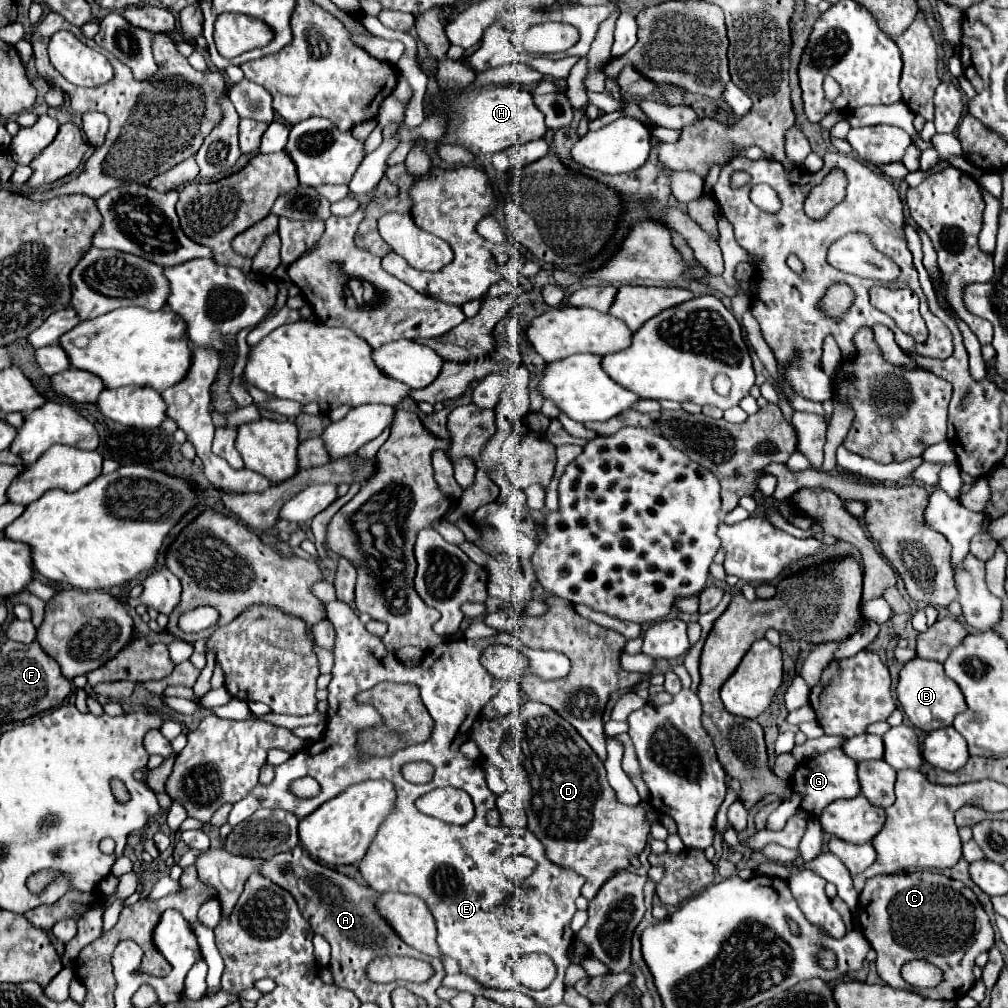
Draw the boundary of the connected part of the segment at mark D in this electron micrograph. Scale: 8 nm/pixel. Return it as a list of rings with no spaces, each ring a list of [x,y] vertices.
[[[523,702],[517,710],[503,718],[485,720],[479,718],[469,732],[469,738],[477,742],[481,754],[501,770],[505,792],[519,794],[527,812],[527,828],[543,842],[547,858],[561,868],[571,868],[587,878],[581,894],[591,900],[601,884],[613,876],[619,868],[631,866],[631,856],[645,850],[649,826],[645,822],[645,806],[623,806],[617,802],[613,788],[607,782],[607,774],[599,756],[579,736],[579,732],[563,720],[549,706],[539,702]]]

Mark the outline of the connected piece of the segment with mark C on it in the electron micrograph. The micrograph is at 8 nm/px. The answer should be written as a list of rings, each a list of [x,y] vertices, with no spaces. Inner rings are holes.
[[[911,872],[911,874],[879,874],[875,878],[869,878],[863,892],[859,894],[857,904],[859,924],[863,936],[869,940],[871,948],[877,952],[877,974],[881,980],[893,988],[899,990],[911,990],[911,986],[901,978],[901,966],[907,960],[921,958],[927,962],[935,962],[943,974],[945,980],[941,986],[931,990],[917,990],[921,996],[933,998],[933,1000],[959,1000],[967,994],[967,990],[973,986],[973,964],[979,952],[987,952],[993,946],[993,926],[989,922],[989,916],[985,914],[983,906],[975,898],[973,890],[963,886],[957,880],[951,880],[943,874],[935,872]]]

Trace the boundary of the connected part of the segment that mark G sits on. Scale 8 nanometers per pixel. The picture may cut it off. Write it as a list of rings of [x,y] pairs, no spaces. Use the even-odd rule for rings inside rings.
[[[841,748],[823,752],[815,758],[809,758],[809,760],[801,760],[793,772],[791,788],[795,788],[795,792],[799,792],[799,796],[803,796],[799,808],[803,812],[807,812],[809,818],[819,818],[827,804],[831,804],[839,798],[853,798],[859,794],[857,762],[851,760],[849,756],[845,756]]]

